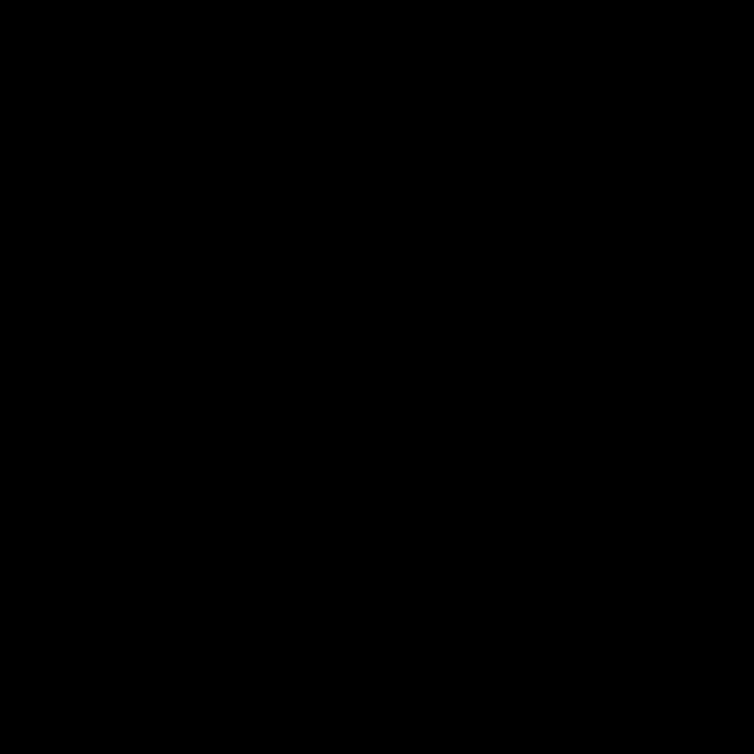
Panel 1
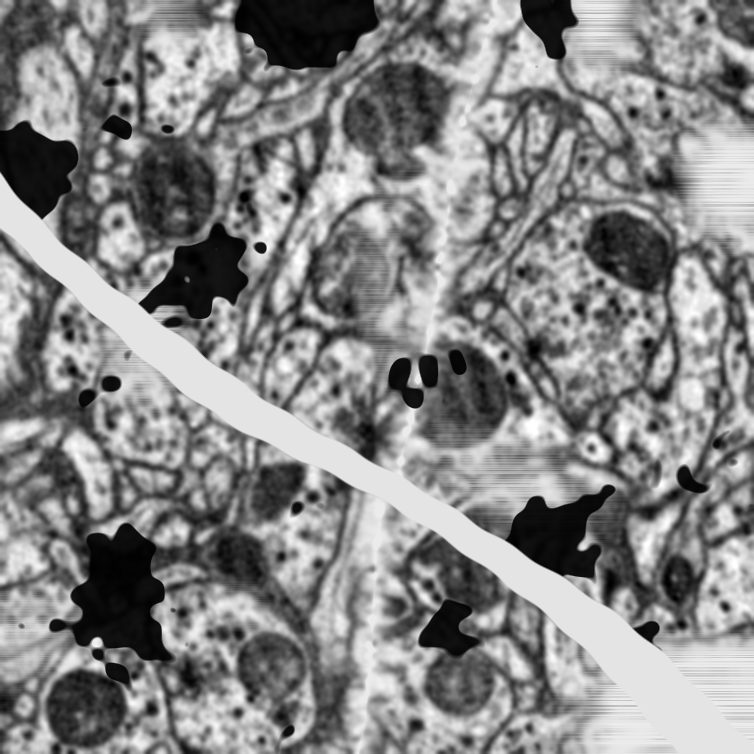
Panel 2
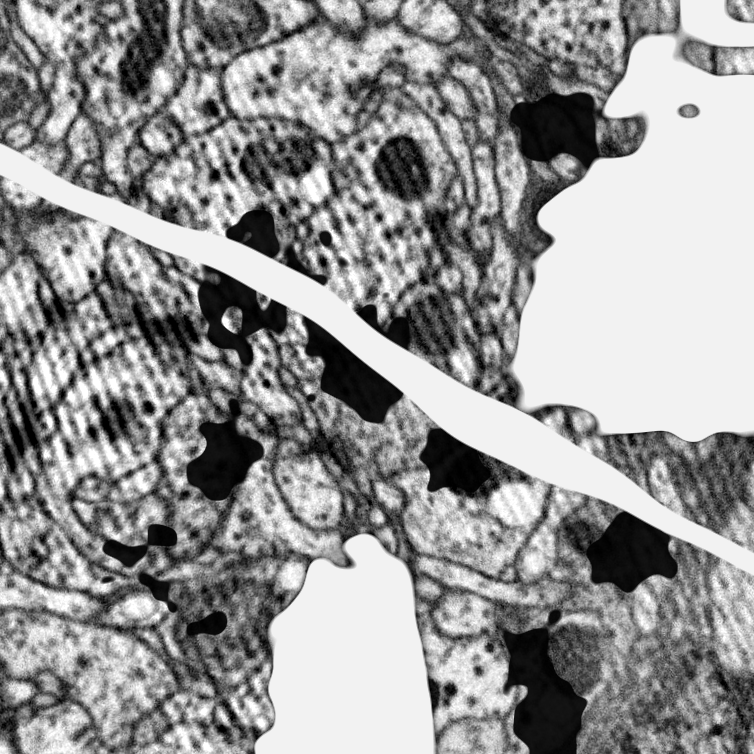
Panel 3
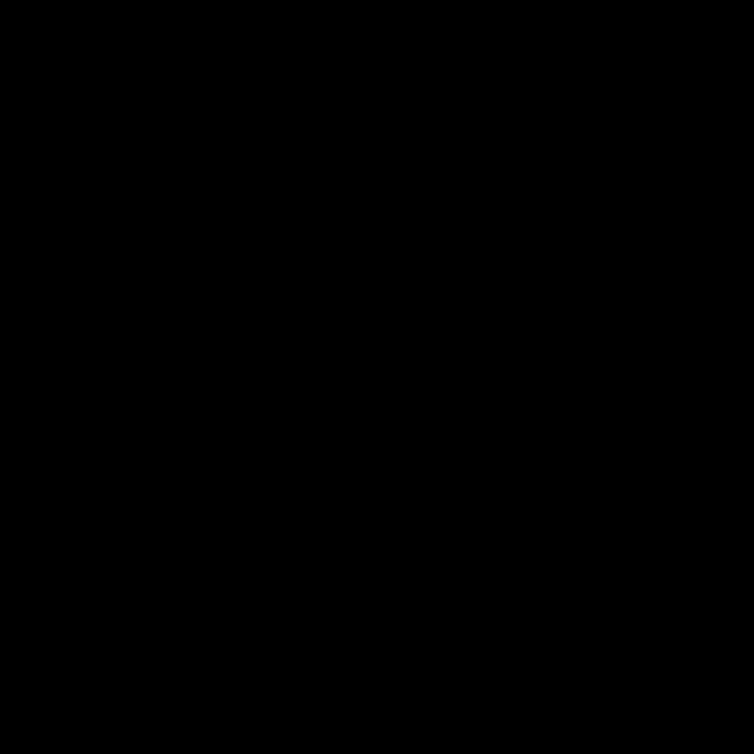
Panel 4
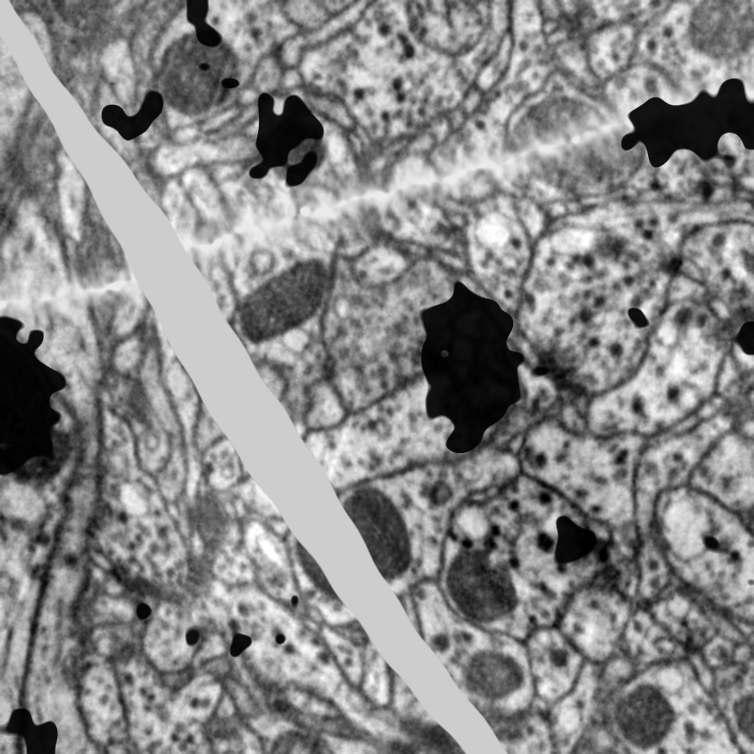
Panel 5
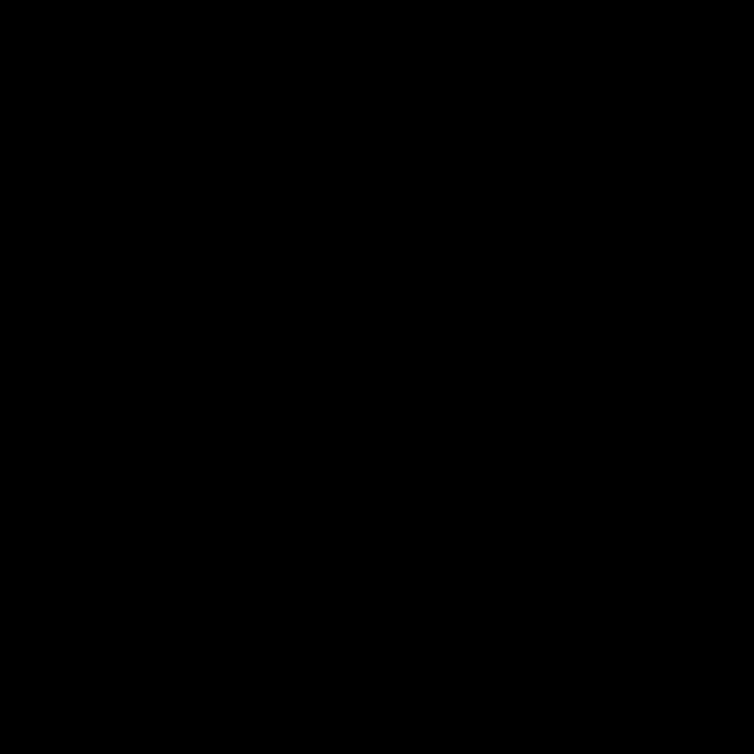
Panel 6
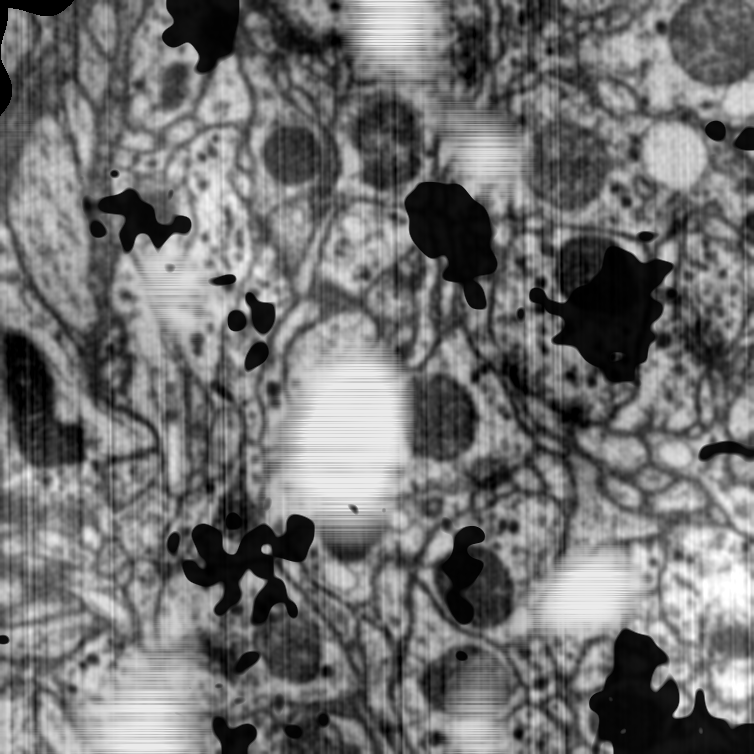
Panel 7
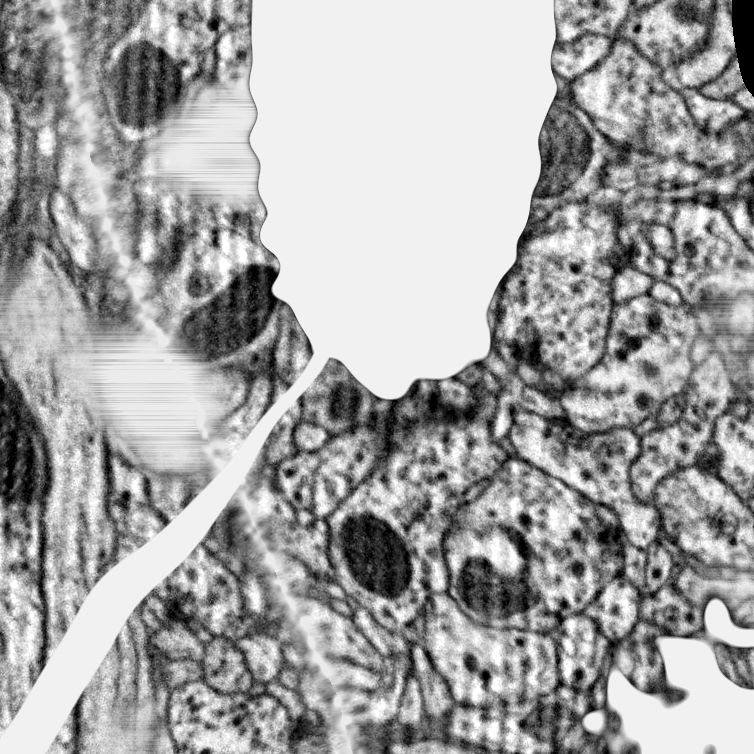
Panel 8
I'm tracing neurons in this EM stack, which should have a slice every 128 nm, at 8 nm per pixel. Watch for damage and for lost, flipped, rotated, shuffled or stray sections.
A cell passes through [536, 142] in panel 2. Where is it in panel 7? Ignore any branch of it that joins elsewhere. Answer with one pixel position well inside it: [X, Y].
[498, 206]

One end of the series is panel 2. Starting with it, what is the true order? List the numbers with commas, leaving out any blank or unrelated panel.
2, 7, 5, 8, 3

